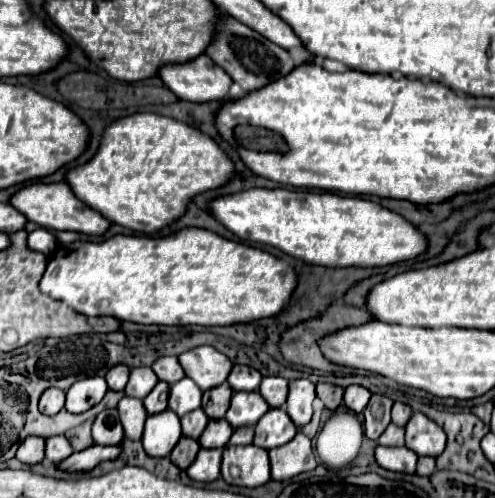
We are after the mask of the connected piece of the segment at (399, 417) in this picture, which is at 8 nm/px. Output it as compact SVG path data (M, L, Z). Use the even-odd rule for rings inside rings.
M396 402L396 404L392 406L392 422L394 422L396 426L406 426L406 422L410 420L410 416L412 416L410 406L406 406L406 404L402 404L402 402Z

